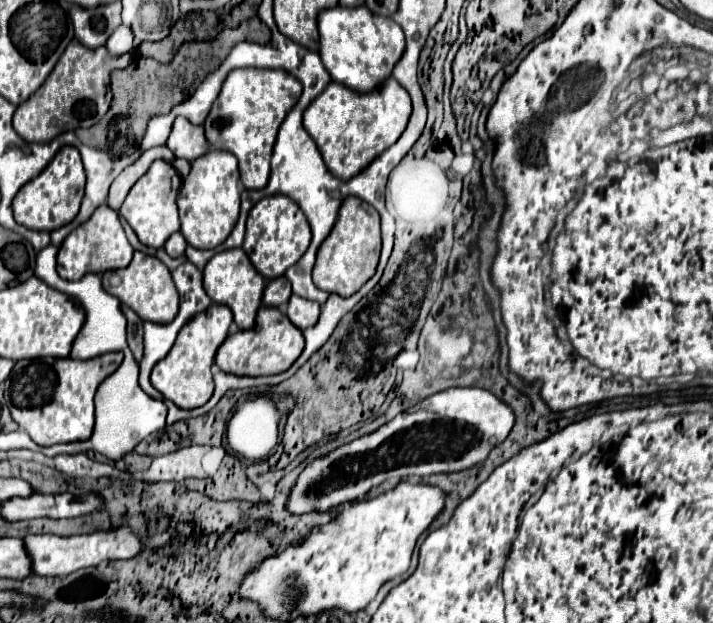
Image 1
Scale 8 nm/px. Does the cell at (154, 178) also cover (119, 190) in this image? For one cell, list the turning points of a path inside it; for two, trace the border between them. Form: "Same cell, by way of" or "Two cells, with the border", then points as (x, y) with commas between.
Two cells, with the border (119, 211), (132, 186), (148, 172), (155, 160), (162, 159), (166, 160), (166, 162), (172, 162)

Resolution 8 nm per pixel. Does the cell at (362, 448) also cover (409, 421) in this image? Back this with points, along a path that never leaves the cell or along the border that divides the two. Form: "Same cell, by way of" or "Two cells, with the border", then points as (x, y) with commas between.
Same cell, by way of (383, 435)

